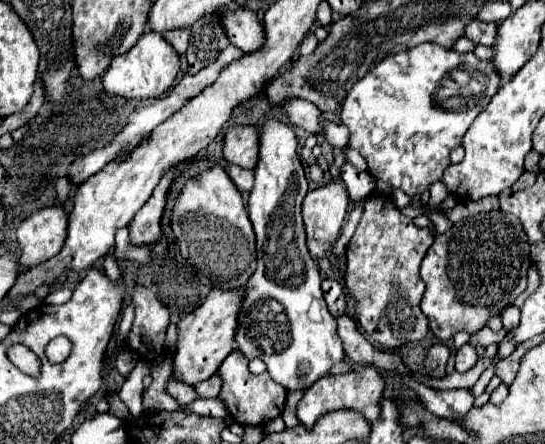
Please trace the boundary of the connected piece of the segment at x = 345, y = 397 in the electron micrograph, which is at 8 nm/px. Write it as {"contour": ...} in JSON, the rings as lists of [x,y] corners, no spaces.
{"contour":[[[360,367],[360,369],[352,369],[344,375],[324,375],[322,379],[318,379],[318,383],[314,383],[314,387],[306,389],[304,397],[298,403],[296,409],[296,417],[302,425],[312,427],[316,423],[316,419],[324,413],[336,411],[336,409],[356,409],[360,411],[370,423],[374,423],[380,415],[380,401],[382,401],[382,391],[384,391],[384,377],[378,373],[378,369],[374,367]]]}

